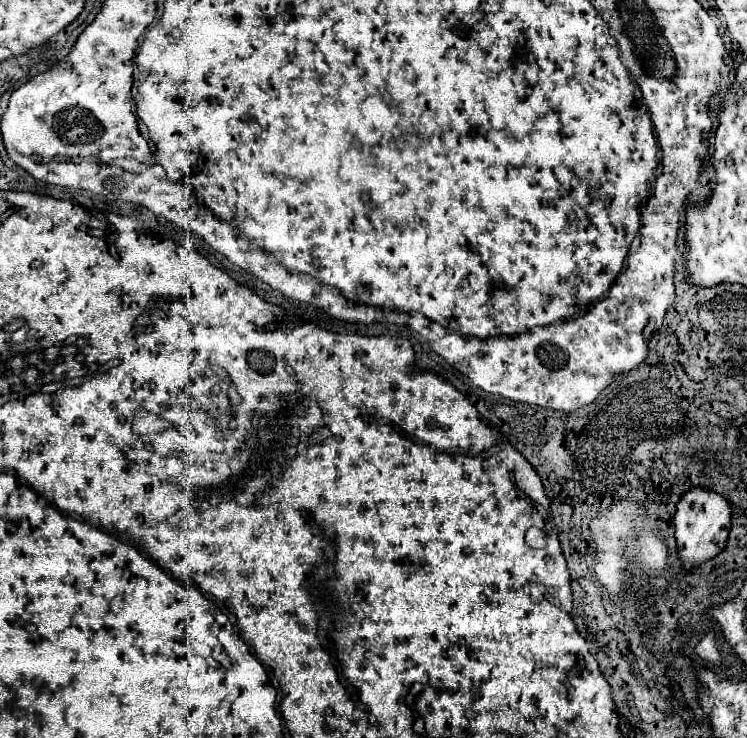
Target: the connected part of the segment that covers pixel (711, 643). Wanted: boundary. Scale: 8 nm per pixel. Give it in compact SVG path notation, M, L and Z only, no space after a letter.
M707 633L701 641L699 641L699 645L695 647L695 653L703 659L703 661L709 661L709 663L721 663L721 651L717 649L717 645L715 645L715 635L713 633Z

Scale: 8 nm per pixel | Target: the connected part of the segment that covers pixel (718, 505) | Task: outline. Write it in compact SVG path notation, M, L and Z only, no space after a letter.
M693 487L681 497L673 525L675 525L677 555L681 559L683 569L689 571L689 569L699 567L701 563L713 559L715 555L719 555L725 549L727 535L731 529L731 505L723 495L719 495L715 491L705 491L705 489Z

